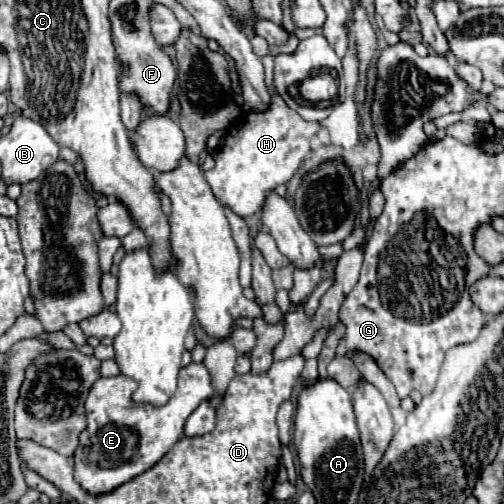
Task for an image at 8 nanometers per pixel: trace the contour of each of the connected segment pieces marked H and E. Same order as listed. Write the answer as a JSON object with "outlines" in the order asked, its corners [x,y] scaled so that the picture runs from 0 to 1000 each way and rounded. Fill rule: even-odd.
{"outlines":[[[[546,190],[534,218],[490,222],[450,258],[446,282],[427,310],[427,329],[407,341],[407,357],[442,409],[458,413],[478,433],[502,429],[514,421],[530,373],[569,365],[585,349],[605,310],[617,302],[617,270],[629,266],[633,254],[633,242],[601,238],[558,190]]],[[[379,722],[355,738],[355,766],[339,794],[315,810],[268,802],[260,778],[268,754],[236,742],[228,750],[196,750],[173,794],[173,853],[161,865],[149,897],[149,952],[185,984],[212,980],[268,944],[304,929],[363,865],[363,841],[375,821],[411,790],[423,786],[419,746],[403,722]]]]}

